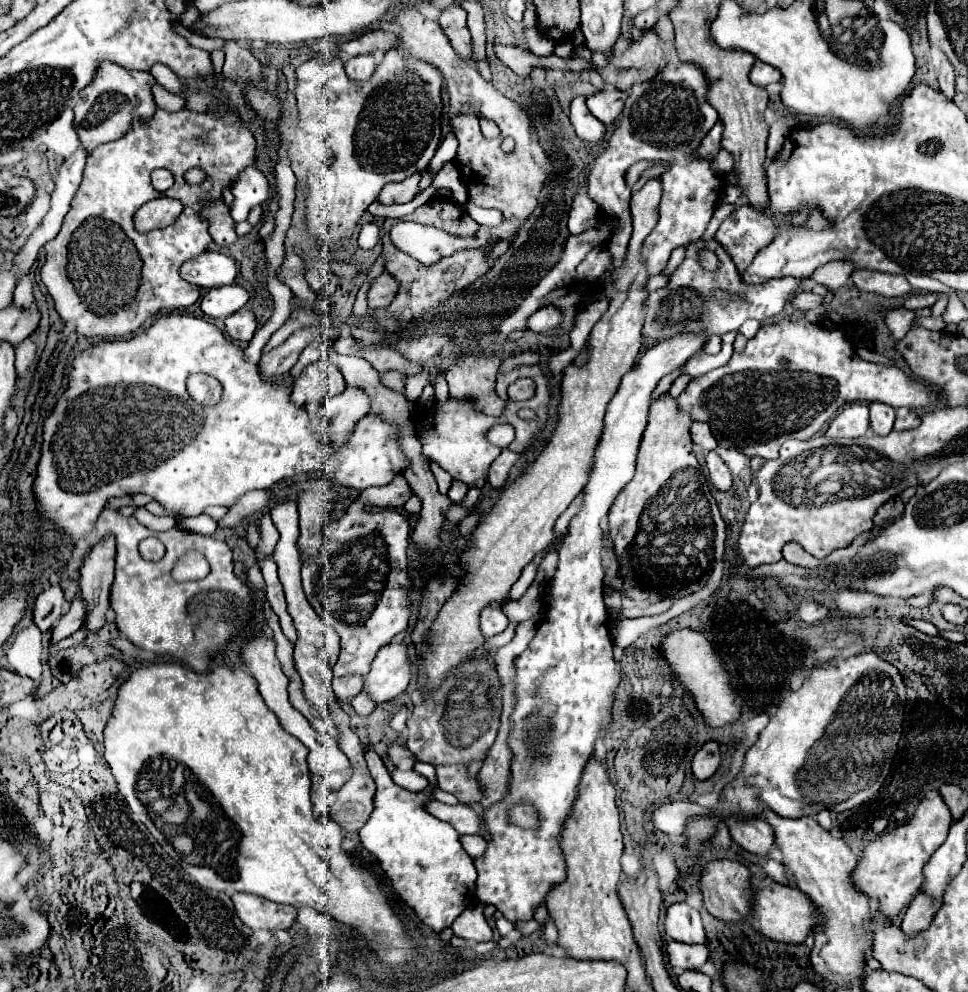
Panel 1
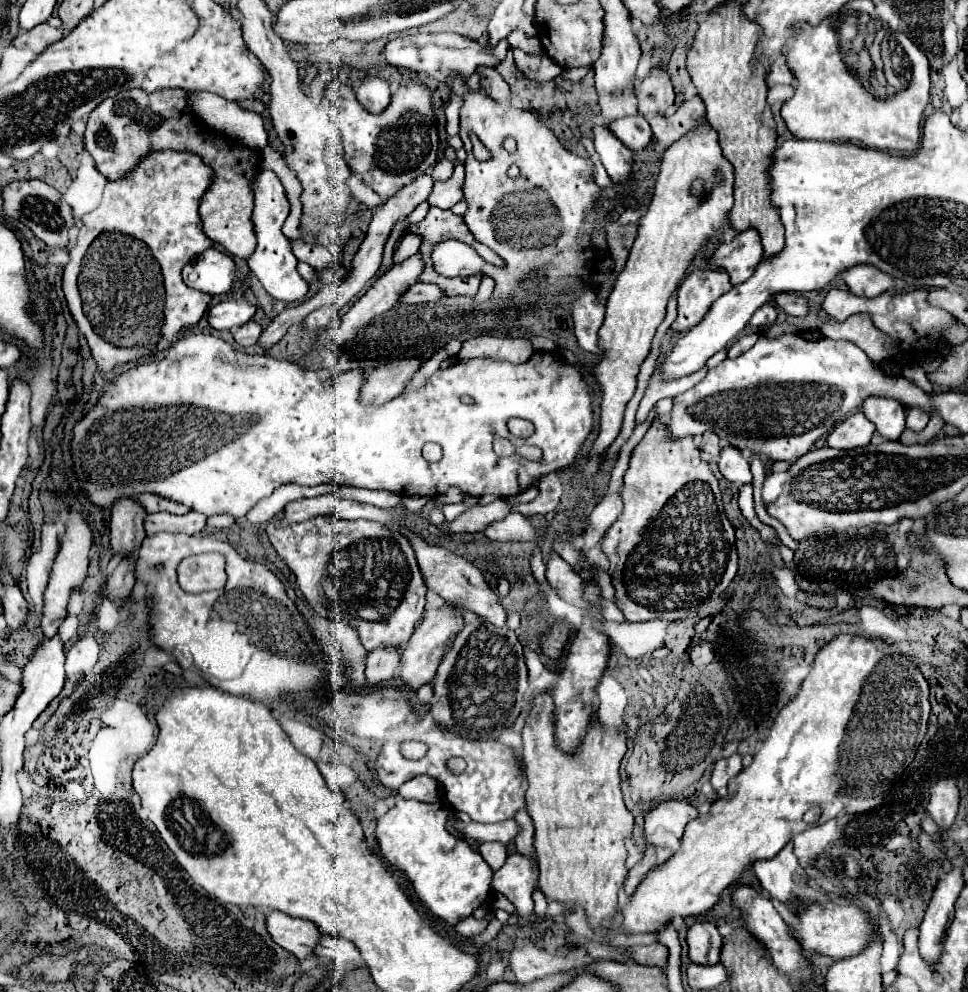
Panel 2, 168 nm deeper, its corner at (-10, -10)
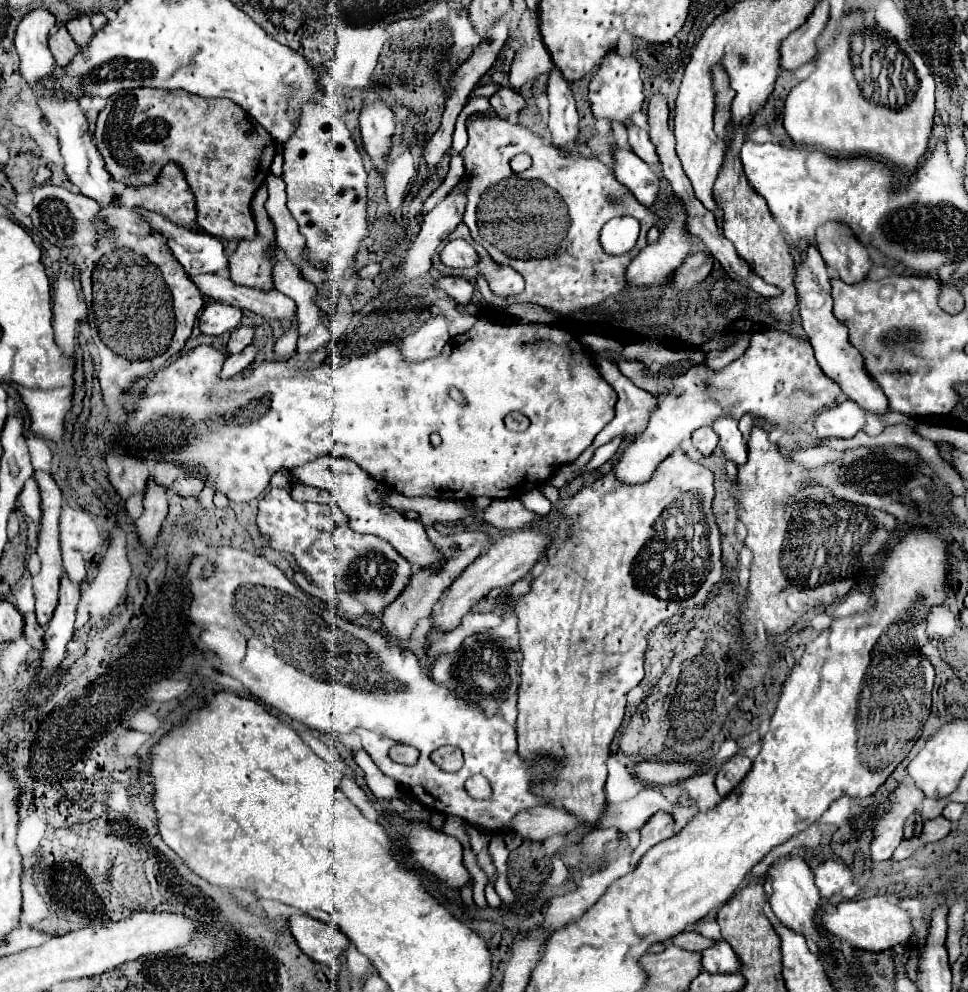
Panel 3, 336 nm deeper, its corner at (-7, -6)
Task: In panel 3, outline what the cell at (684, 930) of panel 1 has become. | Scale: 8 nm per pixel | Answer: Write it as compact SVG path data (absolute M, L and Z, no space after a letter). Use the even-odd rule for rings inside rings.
M716 940L714 946L706 948L700 952L702 954L702 968L706 972L738 972L740 968L740 960L734 954L734 950L730 948L728 942L724 940Z

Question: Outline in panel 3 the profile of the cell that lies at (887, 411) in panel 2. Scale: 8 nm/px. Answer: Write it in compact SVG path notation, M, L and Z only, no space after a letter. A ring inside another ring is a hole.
M818 248L816 250L808 250L808 262L800 262L798 274L796 274L796 290L798 290L798 298L800 298L800 318L802 318L802 326L804 332L810 340L810 344L814 342L814 352L816 352L816 360L822 368L822 372L830 378L834 378L836 382L840 382L840 388L844 390L844 394L854 400L860 408L864 408L870 414L876 416L884 416L890 412L888 406L888 398L882 392L880 384L868 374L866 364L862 354L850 344L848 340L848 330L842 322L838 322L832 314L832 296L830 296L830 278L824 266L824 260L820 258Z

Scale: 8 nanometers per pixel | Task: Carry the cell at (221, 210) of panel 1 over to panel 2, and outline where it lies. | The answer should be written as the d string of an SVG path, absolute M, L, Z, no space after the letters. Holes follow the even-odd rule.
M125 90L103 100L89 116L85 130L85 148L95 158L99 172L109 180L125 178L147 154L157 150L185 150L203 158L213 170L211 186L201 196L199 214L205 234L221 244L225 252L239 258L249 258L255 252L257 240L251 222L253 212L253 182L259 174L261 152L247 148L243 142L231 140L213 132L195 114L183 90L161 90L147 94L143 90Z

